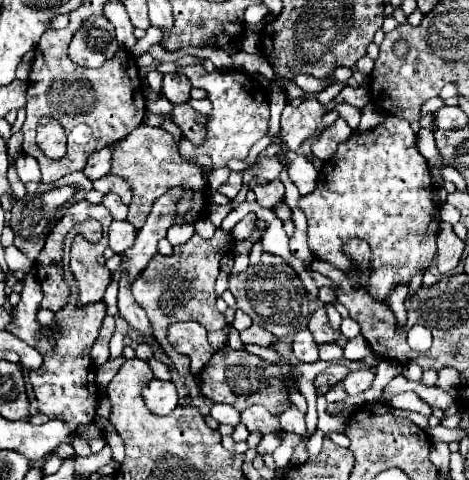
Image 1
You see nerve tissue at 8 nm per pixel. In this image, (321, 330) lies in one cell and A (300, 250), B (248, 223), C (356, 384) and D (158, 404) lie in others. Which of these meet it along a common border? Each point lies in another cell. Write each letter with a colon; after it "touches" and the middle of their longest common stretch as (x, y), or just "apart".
A: apart
B: apart
C: apart
D: apart

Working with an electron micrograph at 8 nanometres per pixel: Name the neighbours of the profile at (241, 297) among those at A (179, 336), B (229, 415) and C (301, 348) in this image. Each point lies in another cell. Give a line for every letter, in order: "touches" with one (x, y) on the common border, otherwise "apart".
A: apart
B: apart
C: touches (297, 332)

